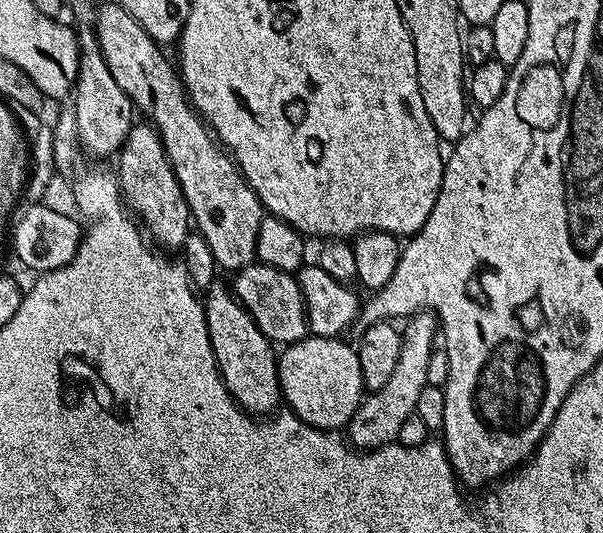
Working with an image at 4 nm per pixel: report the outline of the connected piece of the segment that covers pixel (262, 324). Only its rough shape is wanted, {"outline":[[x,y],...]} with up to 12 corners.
{"outline":[[256,262],[234,273],[236,298],[261,334],[307,339],[292,273]]}

